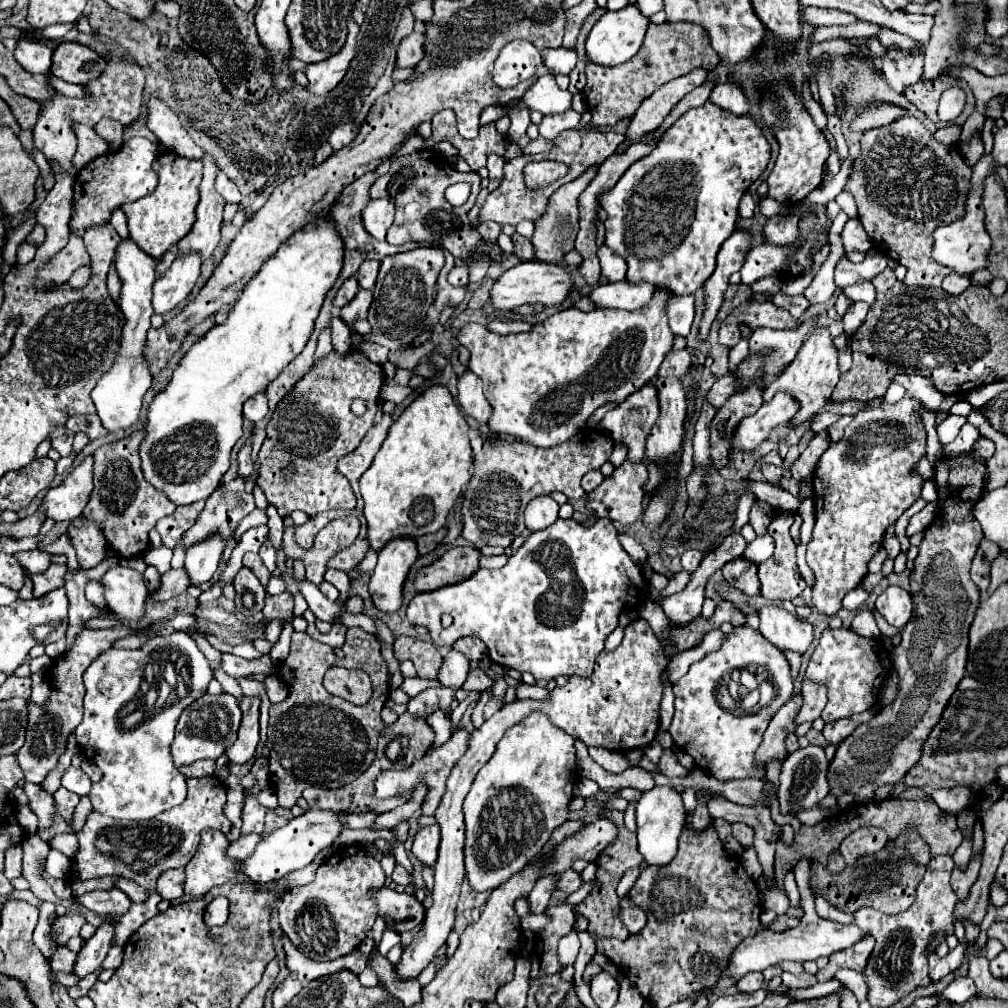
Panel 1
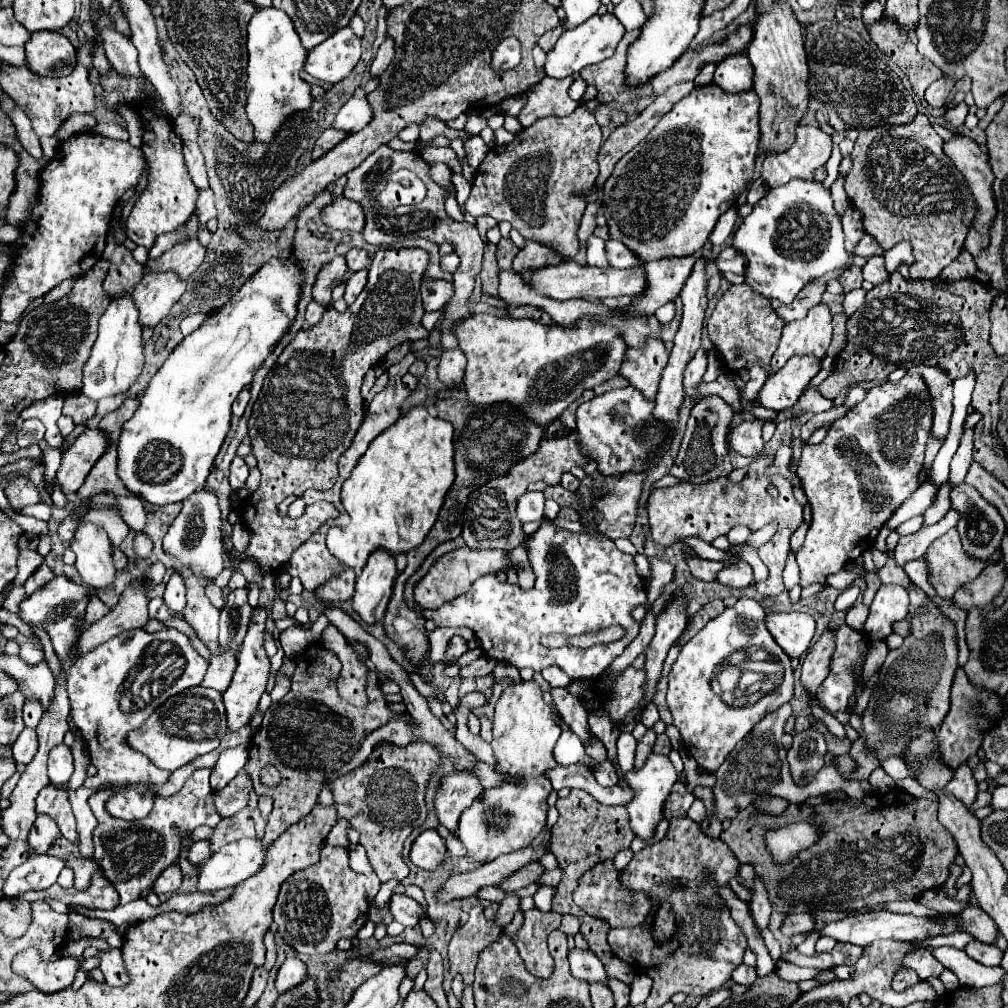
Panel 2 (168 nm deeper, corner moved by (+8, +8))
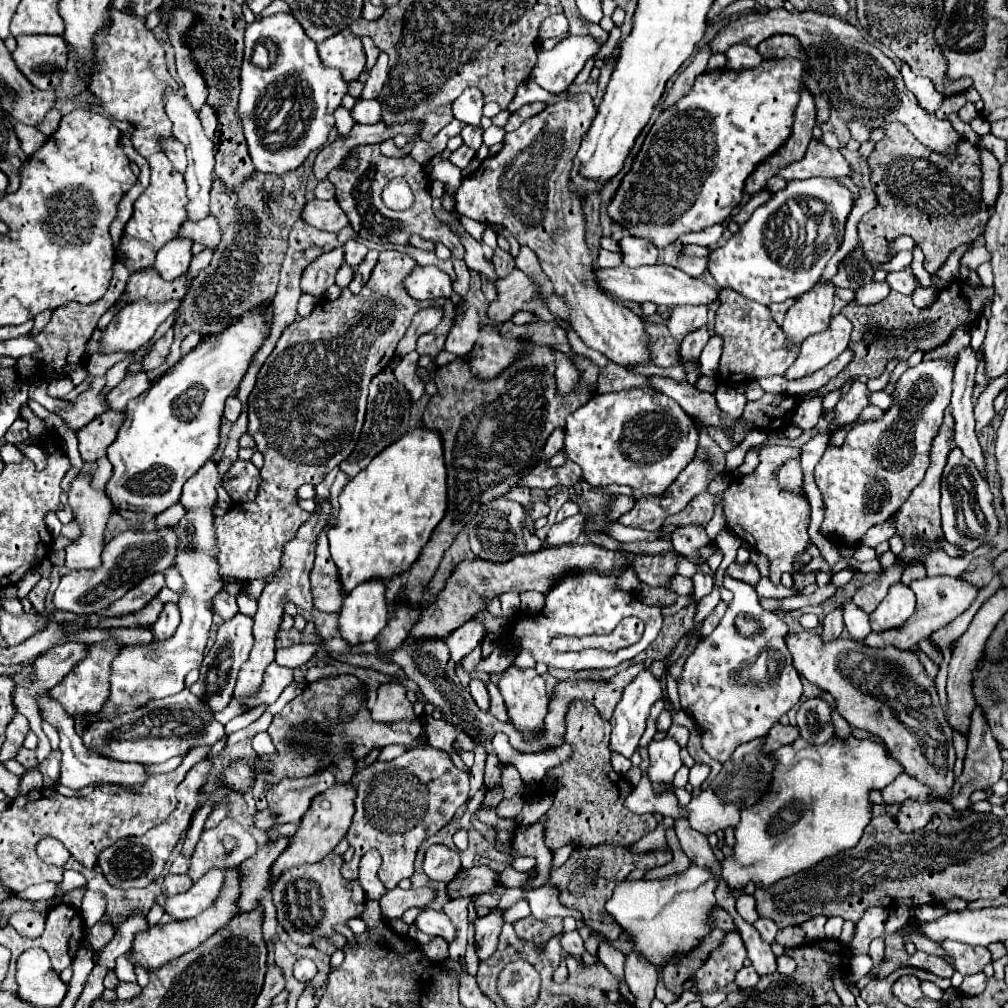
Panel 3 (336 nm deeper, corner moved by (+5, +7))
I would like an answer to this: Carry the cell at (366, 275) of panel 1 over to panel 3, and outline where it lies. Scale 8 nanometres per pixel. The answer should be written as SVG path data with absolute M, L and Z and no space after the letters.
M350 239L350 241L346 241L346 245L344 245L344 261L346 261L352 269L356 269L356 267L362 263L362 259L366 257L366 253L368 253L368 247L366 247L362 241Z

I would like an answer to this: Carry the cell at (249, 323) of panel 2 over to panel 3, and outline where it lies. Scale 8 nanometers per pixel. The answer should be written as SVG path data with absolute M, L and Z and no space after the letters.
M254 309L224 333L206 337L146 393L128 403L128 423L108 447L112 477L106 495L120 511L158 515L178 503L182 485L212 457L220 441L224 401L236 393L252 355L270 331L268 309Z

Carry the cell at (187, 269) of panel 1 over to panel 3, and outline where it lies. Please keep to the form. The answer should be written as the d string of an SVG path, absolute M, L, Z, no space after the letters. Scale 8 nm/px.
M136 301L132 305L126 305L120 313L114 315L106 331L100 339L100 353L110 355L116 351L130 353L142 347L150 337L156 333L158 325L166 321L166 317L178 309L180 301L168 301L168 303L148 303L148 301Z

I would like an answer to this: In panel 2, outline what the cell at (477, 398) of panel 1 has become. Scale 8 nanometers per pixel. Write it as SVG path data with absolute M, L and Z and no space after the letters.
M459 348L445 350L439 362L439 380L447 388L463 388L463 368L467 360Z

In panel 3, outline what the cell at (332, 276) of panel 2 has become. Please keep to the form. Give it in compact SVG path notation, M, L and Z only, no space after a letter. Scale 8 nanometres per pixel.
M342 247L332 249L328 253L322 253L318 257L318 261L312 261L306 271L302 273L302 291L314 295L316 299L322 299L324 291L334 285L334 275L340 269L340 265L344 263L344 251Z

